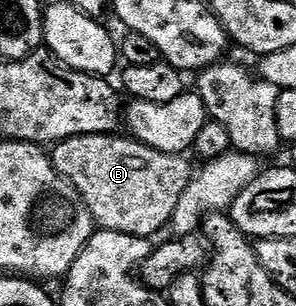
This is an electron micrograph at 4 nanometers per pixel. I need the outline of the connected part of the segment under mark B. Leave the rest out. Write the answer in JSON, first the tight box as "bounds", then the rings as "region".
{"bounds":[51,135,194,238],"region":[[[82,135],[56,142],[51,150],[52,165],[72,184],[86,203],[93,222],[99,228],[122,231],[131,237],[155,238],[159,229],[169,228],[174,207],[182,199],[182,191],[192,182],[194,169],[188,166],[188,157],[178,153],[163,153],[143,145],[131,136],[123,135]]]}

